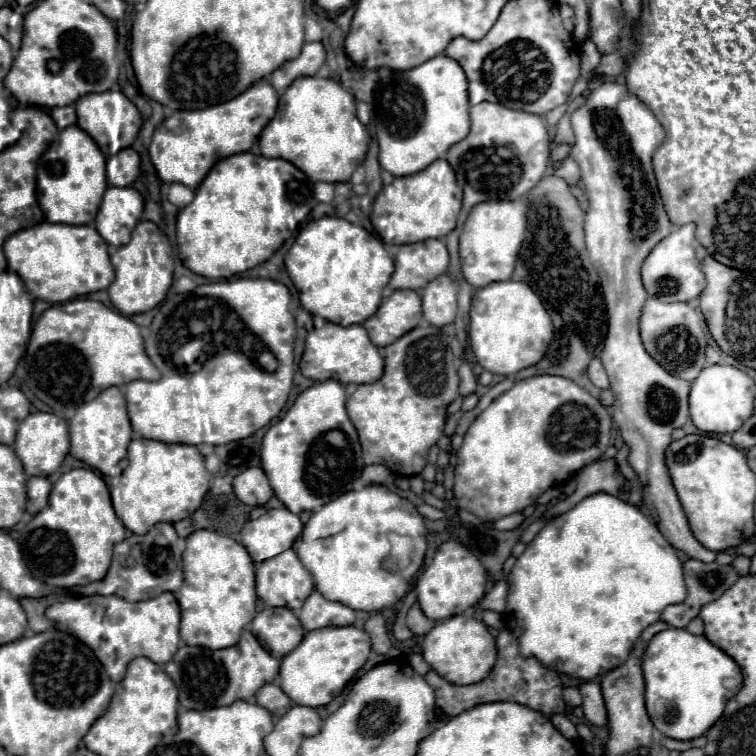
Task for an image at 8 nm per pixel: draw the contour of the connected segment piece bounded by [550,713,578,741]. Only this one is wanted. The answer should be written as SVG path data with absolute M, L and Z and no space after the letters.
M556 713L556 715L552 715L550 717L552 719L552 723L554 723L554 727L564 735L564 737L568 737L568 739L572 739L572 741L576 741L578 739L578 733L576 733L576 727L572 725L572 721L566 717L566 715L562 715L562 713Z

